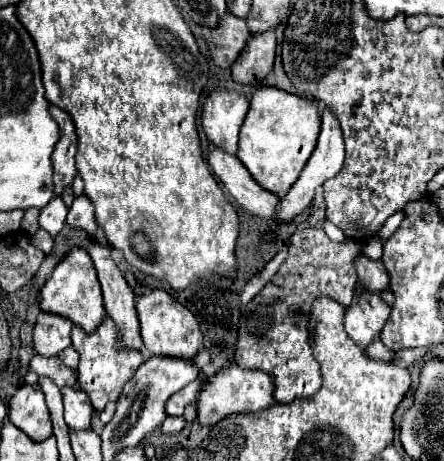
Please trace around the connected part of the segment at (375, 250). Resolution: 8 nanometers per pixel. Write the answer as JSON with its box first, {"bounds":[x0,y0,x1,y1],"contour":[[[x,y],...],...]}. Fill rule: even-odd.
{"bounds":[363,238,383,258],"contour":[[[369,238],[363,242],[363,254],[369,258],[381,258],[383,256],[383,240],[379,238]]]}

